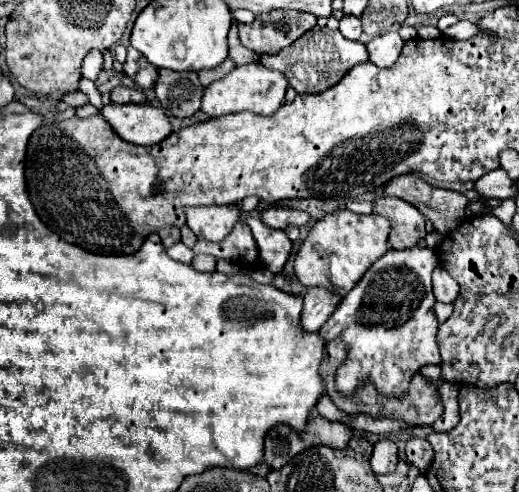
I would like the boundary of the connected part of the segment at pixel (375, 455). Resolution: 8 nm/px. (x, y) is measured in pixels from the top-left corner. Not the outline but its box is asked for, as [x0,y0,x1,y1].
[370,439,398,475]

